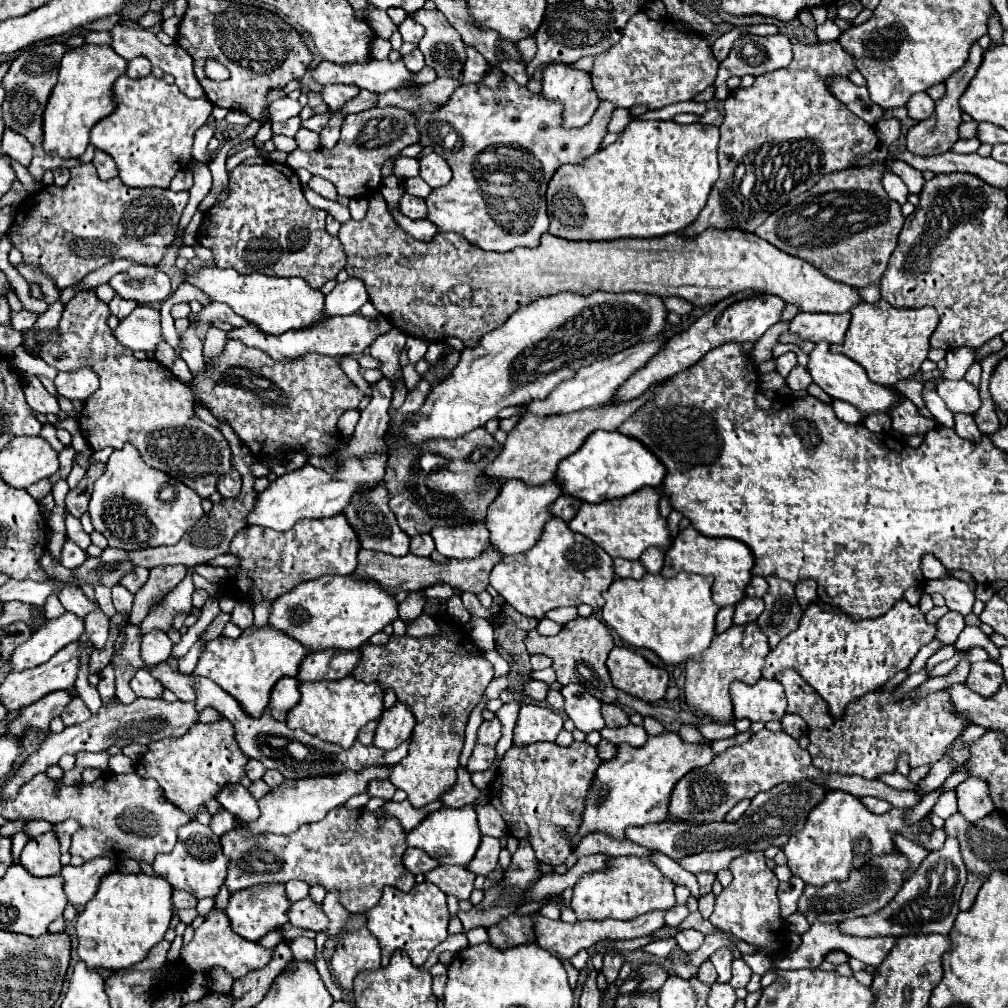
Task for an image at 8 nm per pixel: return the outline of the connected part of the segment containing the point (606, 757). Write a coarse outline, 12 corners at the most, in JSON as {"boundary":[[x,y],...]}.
{"boundary":[[601,740],[597,752],[601,762],[615,758],[617,746]]}

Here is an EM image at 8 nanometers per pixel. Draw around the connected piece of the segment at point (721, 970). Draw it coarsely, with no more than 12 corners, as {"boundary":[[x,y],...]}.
{"boundary":[[719,948],[709,958],[717,982],[731,980],[731,950]]}

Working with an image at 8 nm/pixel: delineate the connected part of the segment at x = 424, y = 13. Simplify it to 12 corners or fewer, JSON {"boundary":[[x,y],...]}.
{"boundary":[[421,8],[417,44],[437,76],[461,80],[467,52],[437,10]]}

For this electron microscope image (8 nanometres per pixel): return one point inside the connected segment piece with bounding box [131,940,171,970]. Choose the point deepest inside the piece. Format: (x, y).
(157, 956)

